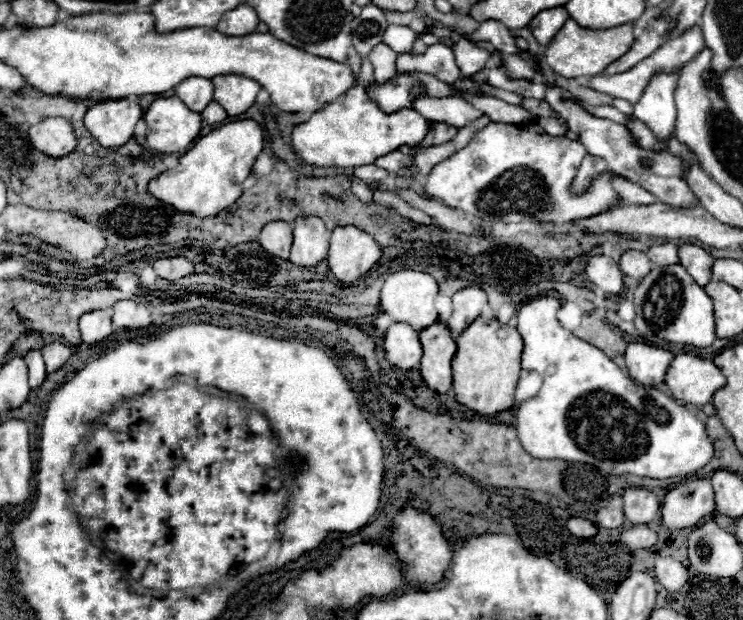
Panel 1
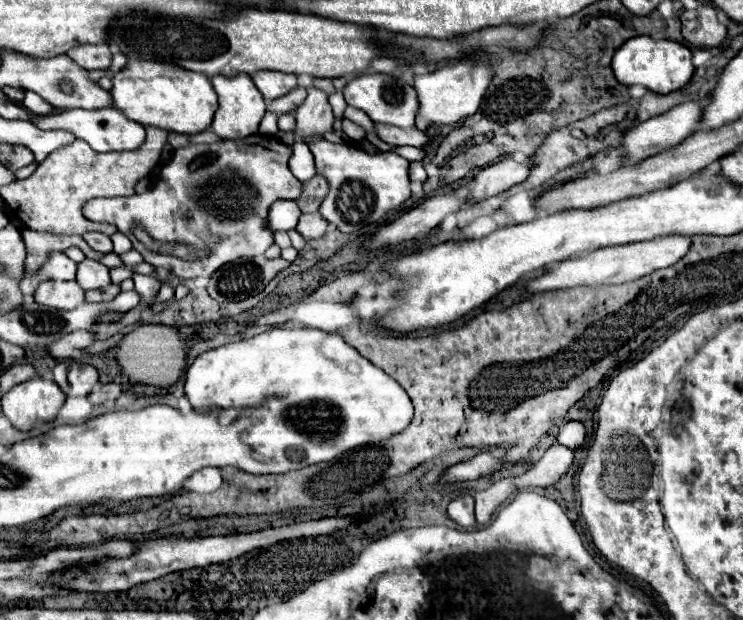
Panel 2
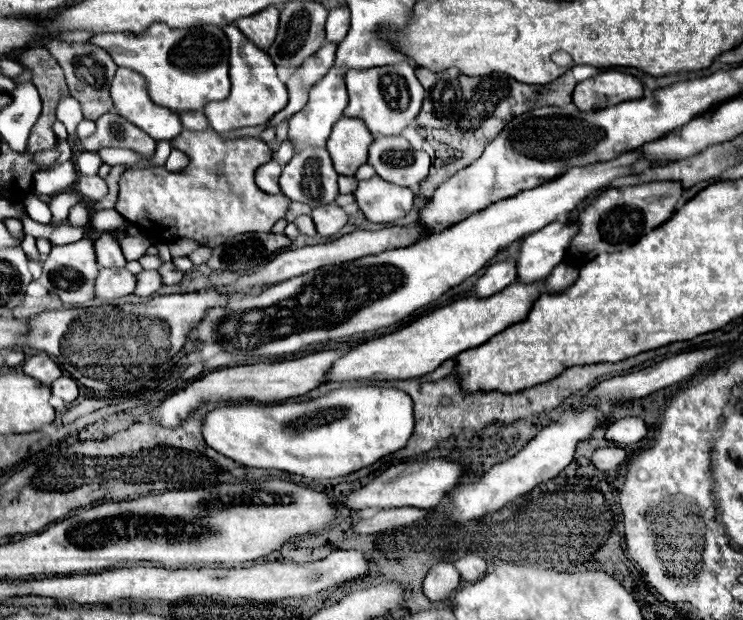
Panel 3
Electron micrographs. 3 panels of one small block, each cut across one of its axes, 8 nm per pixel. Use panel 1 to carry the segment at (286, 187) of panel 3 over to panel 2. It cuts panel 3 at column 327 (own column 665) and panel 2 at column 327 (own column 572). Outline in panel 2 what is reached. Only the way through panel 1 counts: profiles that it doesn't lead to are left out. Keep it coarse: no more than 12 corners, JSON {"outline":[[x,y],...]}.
{"outline":[[308,88],[296,108],[296,130],[306,144],[332,132],[334,114],[322,90]]}

